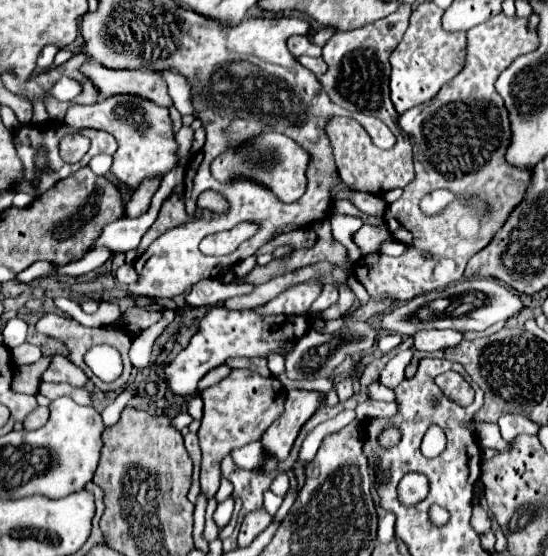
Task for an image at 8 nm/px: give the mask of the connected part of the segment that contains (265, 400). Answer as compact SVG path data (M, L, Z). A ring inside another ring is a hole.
M247 368L231 370L231 374L223 378L219 384L201 392L201 398L205 402L205 412L197 434L203 450L201 492L205 494L205 498L213 498L219 488L221 458L227 456L233 448L241 448L249 442L259 440L263 430L267 430L267 426L271 426L271 422L275 422L275 418L279 418L279 414L283 412L285 394L287 390L275 376L263 378Z

